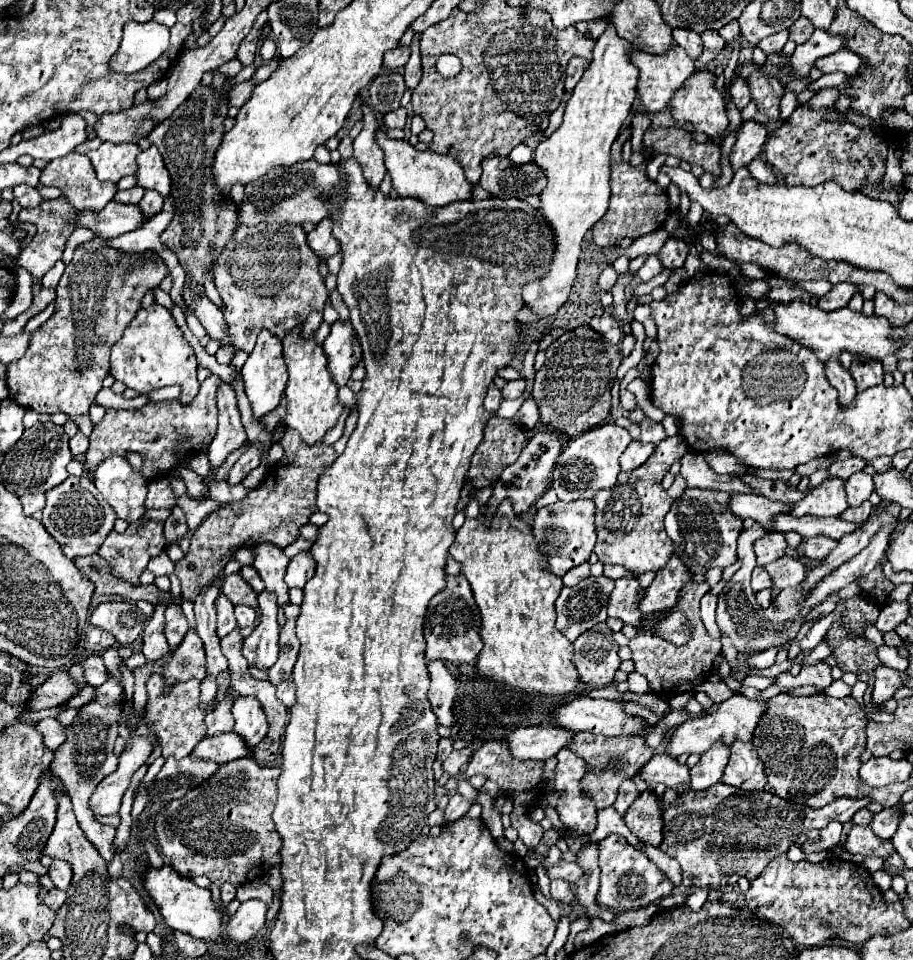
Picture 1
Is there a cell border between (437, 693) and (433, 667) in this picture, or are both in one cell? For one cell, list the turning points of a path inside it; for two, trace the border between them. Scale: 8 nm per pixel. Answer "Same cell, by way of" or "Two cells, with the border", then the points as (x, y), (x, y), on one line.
Same cell, by way of (439, 680)

